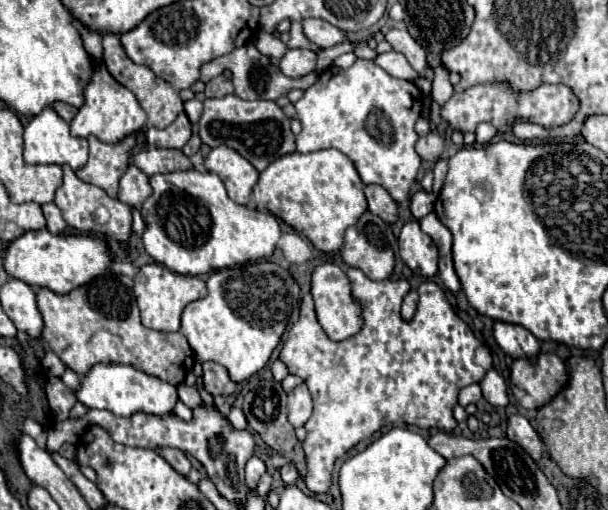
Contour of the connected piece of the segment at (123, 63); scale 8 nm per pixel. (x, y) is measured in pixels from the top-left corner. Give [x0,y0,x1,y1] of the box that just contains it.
[102,34,182,128]

